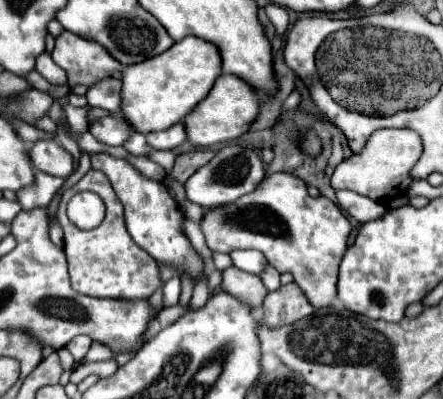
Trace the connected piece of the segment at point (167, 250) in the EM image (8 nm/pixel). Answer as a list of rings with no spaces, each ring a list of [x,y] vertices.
[[[93,153],[91,167],[103,171],[111,181],[119,201],[125,207],[125,223],[133,241],[153,259],[173,265],[179,269],[179,273],[191,273],[195,279],[199,279],[203,275],[203,261],[191,247],[189,239],[181,233],[183,215],[177,201],[169,195],[167,187],[161,181],[143,177],[127,159],[113,157],[109,153]]]

